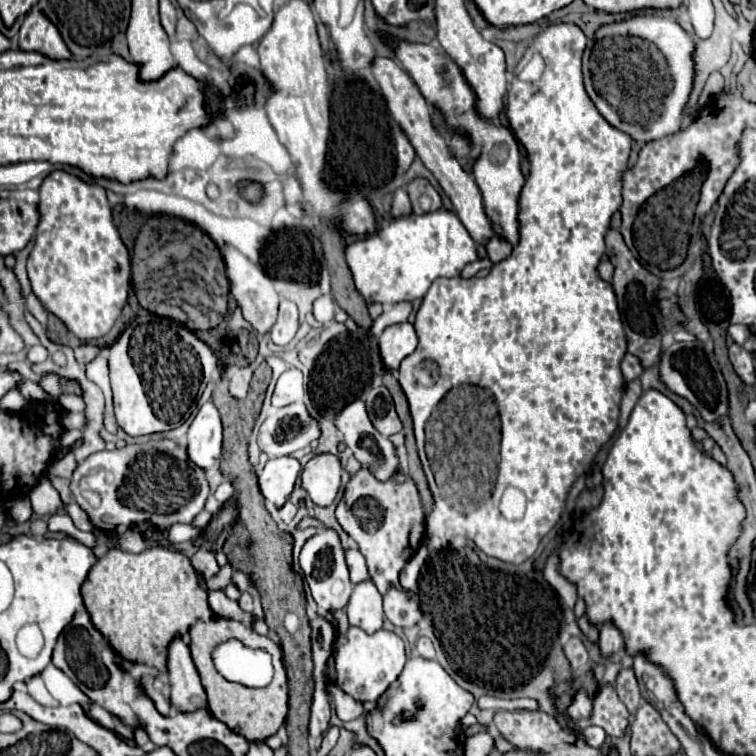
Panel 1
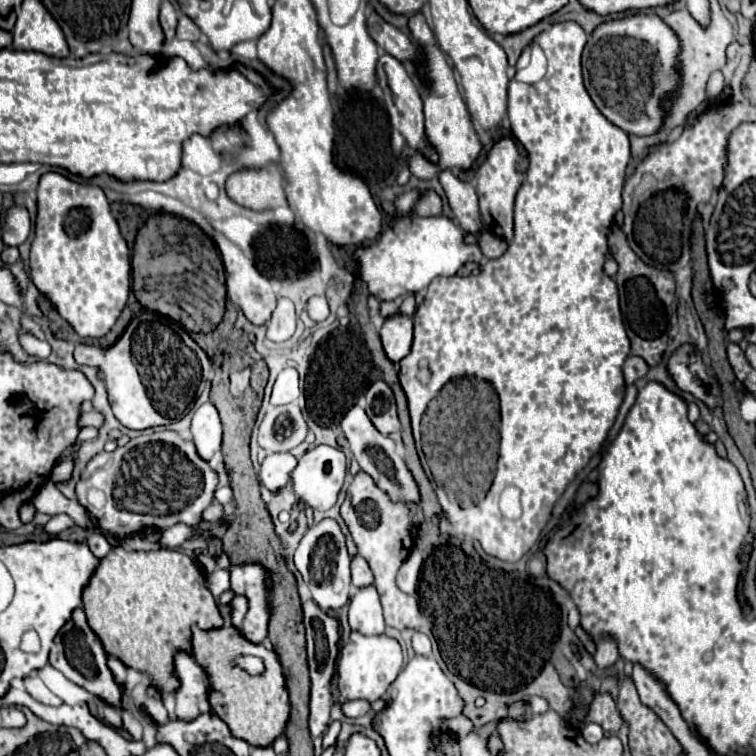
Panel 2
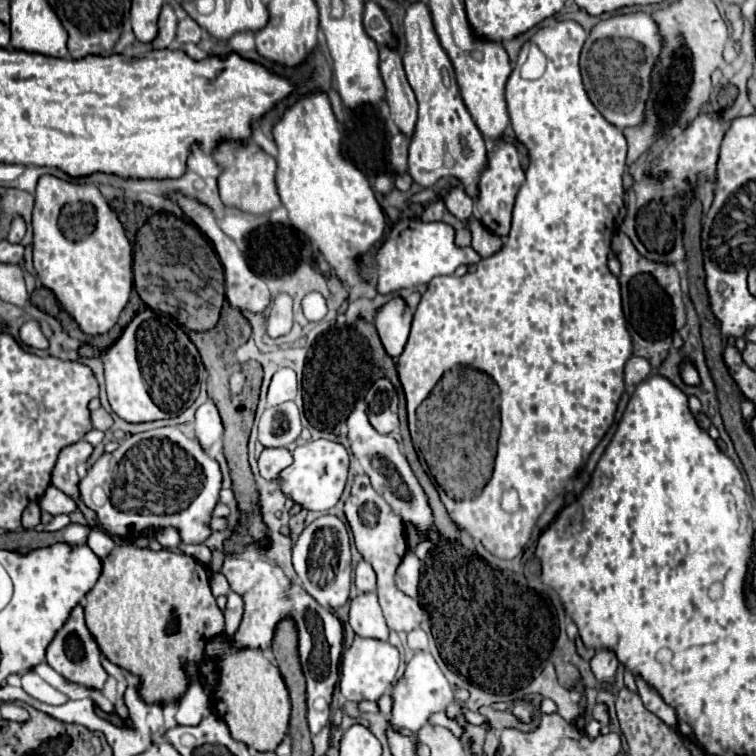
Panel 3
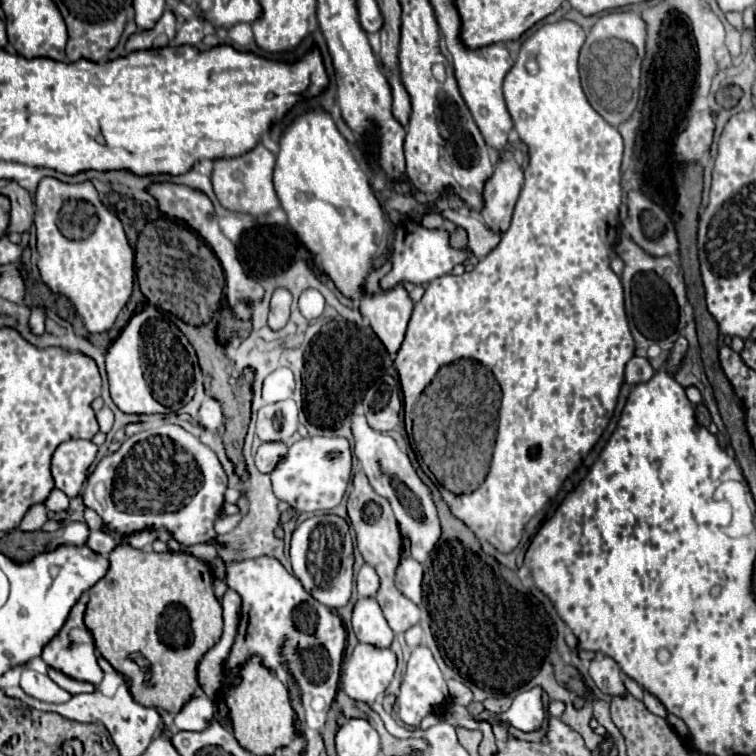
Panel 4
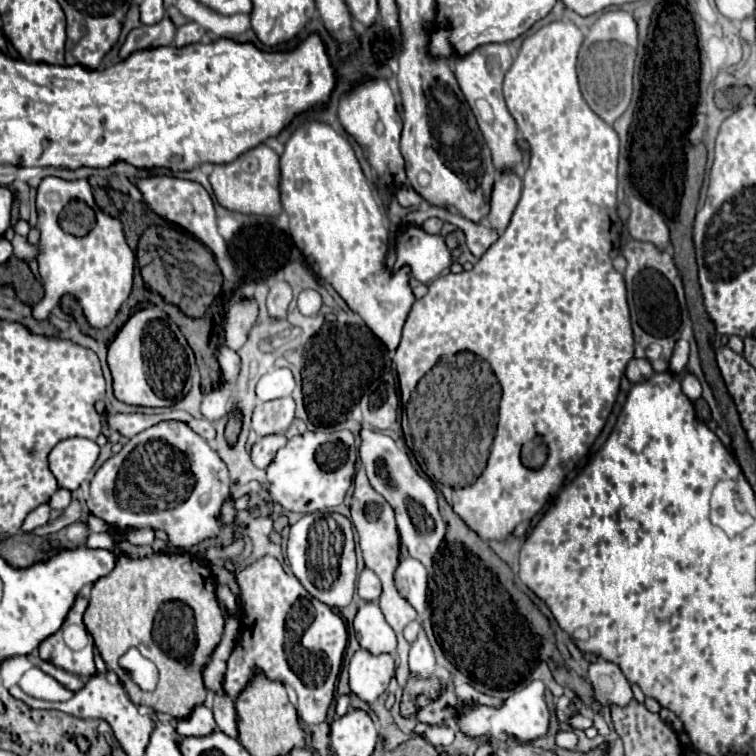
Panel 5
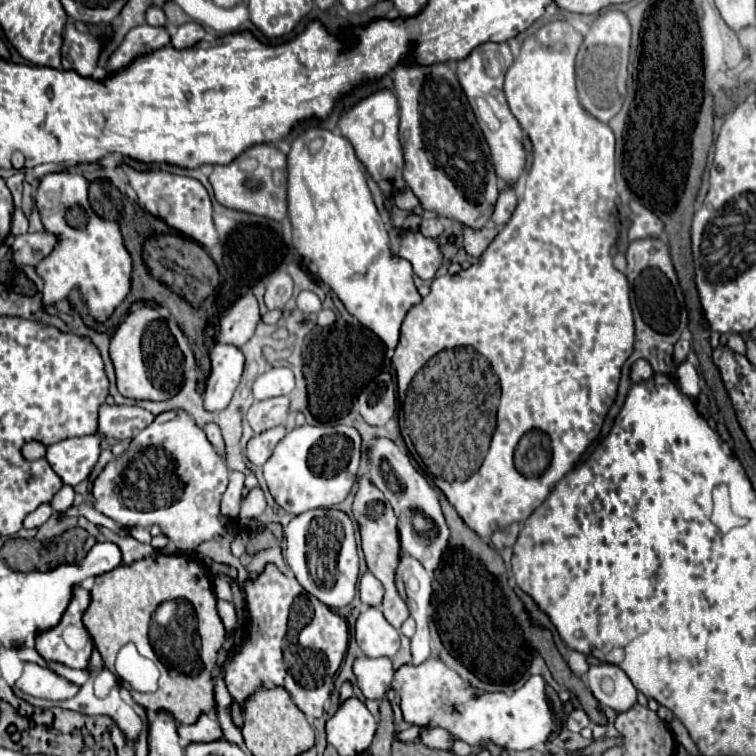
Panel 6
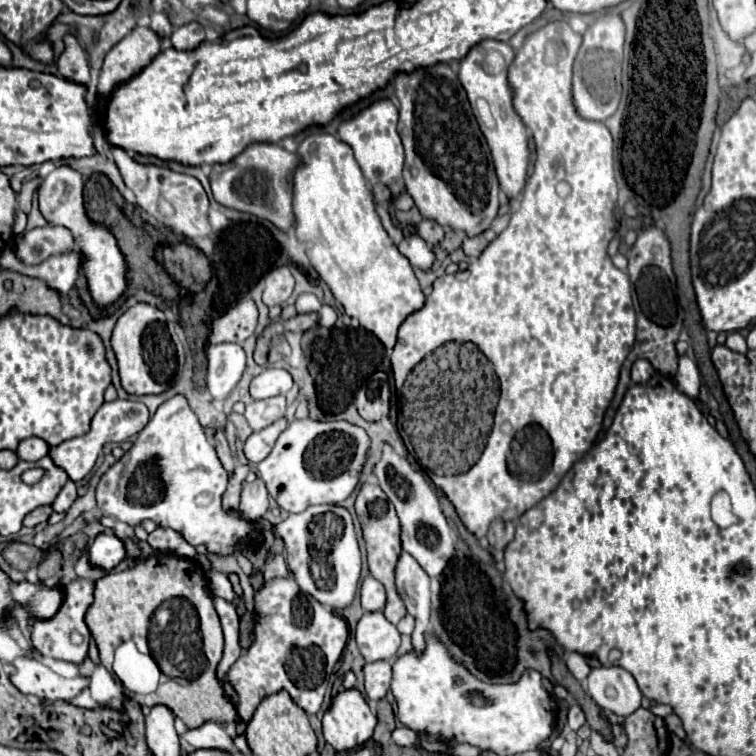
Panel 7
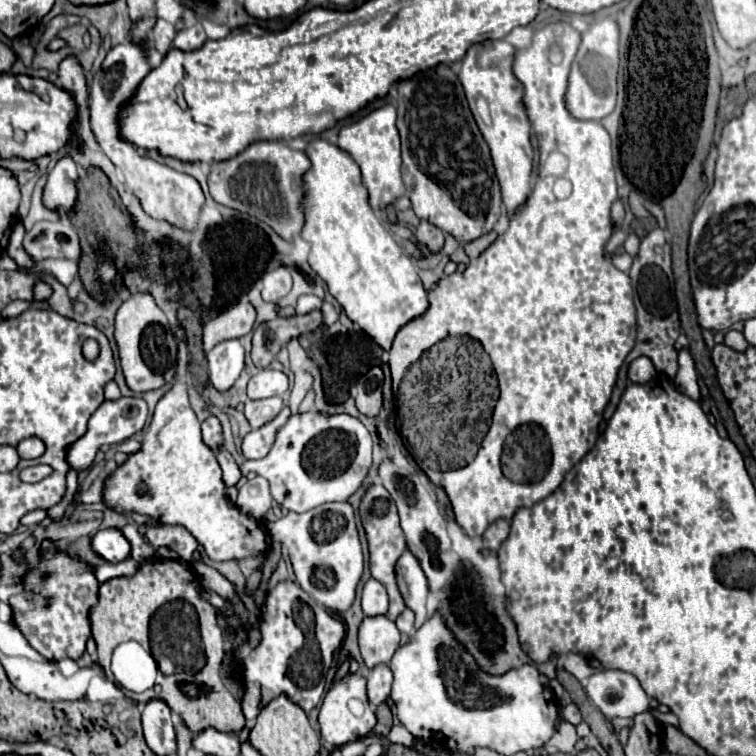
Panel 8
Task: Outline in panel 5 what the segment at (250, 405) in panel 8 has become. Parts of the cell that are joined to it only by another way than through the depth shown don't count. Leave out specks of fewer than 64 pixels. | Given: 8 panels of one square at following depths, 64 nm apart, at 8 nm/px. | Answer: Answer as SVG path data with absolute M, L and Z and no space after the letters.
M280 398L258 404L252 416L252 430L258 436L286 434L296 418L294 412L296 412L296 404L292 398Z

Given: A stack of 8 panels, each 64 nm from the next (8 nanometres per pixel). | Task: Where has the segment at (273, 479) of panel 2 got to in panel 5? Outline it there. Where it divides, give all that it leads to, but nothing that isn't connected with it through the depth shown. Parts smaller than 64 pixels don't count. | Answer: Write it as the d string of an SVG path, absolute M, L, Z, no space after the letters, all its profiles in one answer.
M274 434L274 436L264 436L264 438L260 438L254 446L252 446L252 462L258 466L258 468L268 468L270 466L270 462L274 460L274 456L276 456L276 452L280 450L280 448L284 448L284 444L286 444L288 440L286 440L286 436L278 436L278 434Z

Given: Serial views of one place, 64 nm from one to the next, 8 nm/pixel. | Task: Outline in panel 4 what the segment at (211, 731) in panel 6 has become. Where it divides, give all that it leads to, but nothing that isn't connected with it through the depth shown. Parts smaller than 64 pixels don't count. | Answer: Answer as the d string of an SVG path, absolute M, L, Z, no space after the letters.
M198 690L176 714L174 724L176 724L176 730L204 730L212 720L212 716L214 716L212 700L206 698L202 690Z

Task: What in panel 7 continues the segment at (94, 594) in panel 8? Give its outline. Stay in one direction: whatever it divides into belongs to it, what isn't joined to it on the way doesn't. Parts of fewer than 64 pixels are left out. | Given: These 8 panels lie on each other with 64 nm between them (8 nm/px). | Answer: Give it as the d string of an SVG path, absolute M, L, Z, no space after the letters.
M72 580L72 582L64 584L64 592L66 592L66 600L62 602L62 608L58 610L58 614L52 620L42 620L42 622L36 620L34 622L34 626L32 626L32 646L42 656L50 656L50 658L56 658L56 660L66 660L66 662L72 662L72 664L82 664L84 658L88 656L88 642L84 642L80 646L72 646L68 636L70 636L72 630L78 630L78 632L82 632L82 636L86 640L90 638L88 626L84 622L84 614L94 600L94 596L92 596L94 584L84 582L84 580Z

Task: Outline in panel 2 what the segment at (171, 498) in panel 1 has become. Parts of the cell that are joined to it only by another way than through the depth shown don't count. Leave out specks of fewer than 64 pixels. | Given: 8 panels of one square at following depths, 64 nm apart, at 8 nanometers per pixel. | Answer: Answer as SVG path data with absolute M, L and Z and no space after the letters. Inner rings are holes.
M162 430L132 438L114 452L96 454L80 472L76 496L100 530L124 538L144 526L164 530L176 522L188 526L198 524L202 510L214 498L216 484L216 474L202 458L198 458L194 444L182 440L176 432ZM96 492L102 494L102 502L94 502L92 494Z

